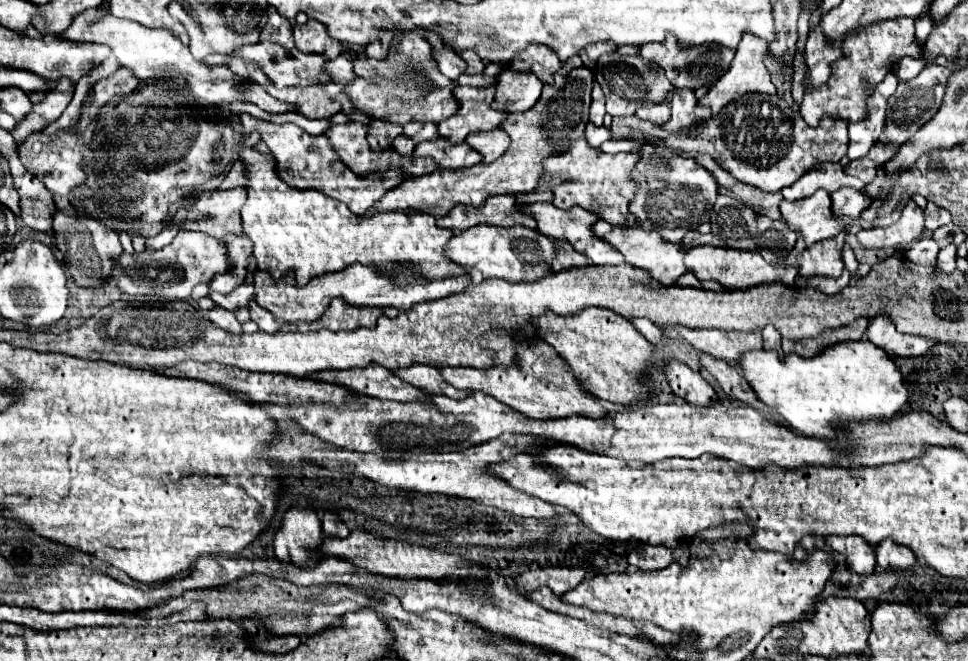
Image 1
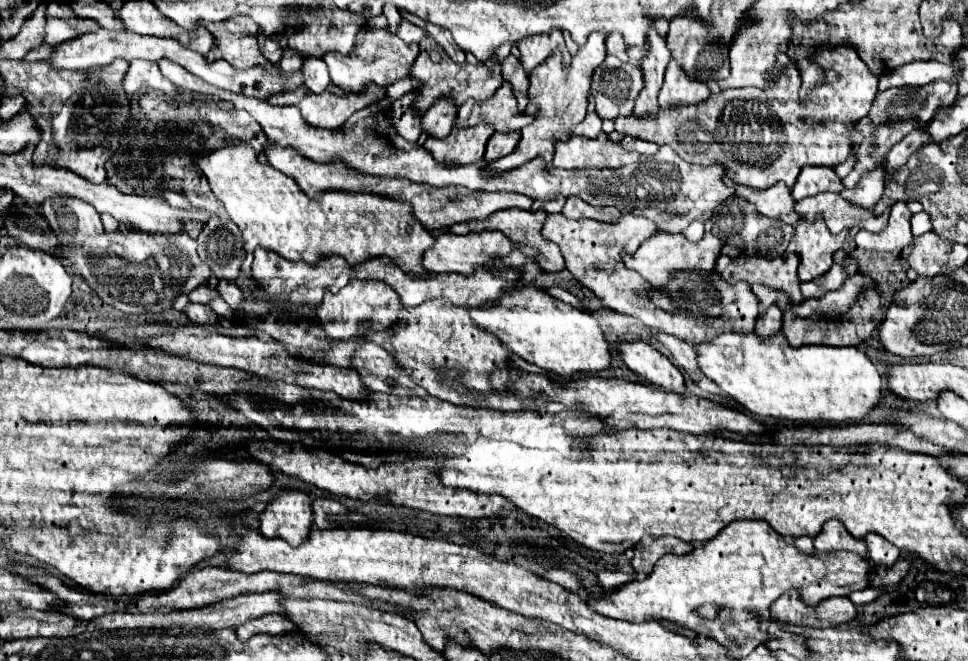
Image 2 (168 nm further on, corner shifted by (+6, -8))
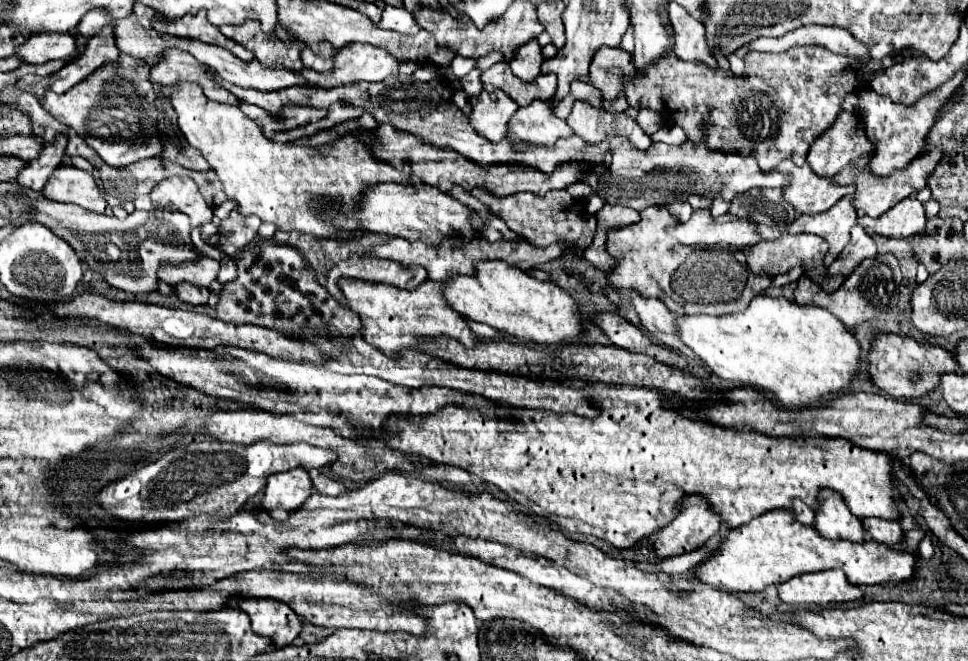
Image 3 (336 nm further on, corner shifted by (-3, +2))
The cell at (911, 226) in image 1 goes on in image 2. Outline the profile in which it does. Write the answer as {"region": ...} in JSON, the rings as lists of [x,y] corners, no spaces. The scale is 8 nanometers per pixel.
{"region":[[[898,201],[892,205],[888,227],[882,233],[870,235],[870,247],[876,251],[902,251],[908,249],[914,241],[912,231],[910,231],[910,209],[906,203]]]}

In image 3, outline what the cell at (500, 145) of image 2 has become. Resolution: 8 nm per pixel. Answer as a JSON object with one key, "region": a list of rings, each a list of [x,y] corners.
{"region":[[[533,101],[513,115],[513,125],[509,125],[507,135],[519,137],[525,143],[551,147],[557,139],[573,135],[573,129],[567,125],[567,121],[557,119],[549,111],[547,103]]]}

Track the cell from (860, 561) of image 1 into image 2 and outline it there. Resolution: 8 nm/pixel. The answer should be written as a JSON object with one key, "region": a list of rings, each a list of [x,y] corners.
{"region":[[[826,523],[824,531],[820,531],[820,535],[816,535],[814,547],[816,547],[818,553],[844,549],[844,551],[854,551],[854,553],[858,553],[864,559],[868,557],[866,543],[858,541],[858,539],[852,539],[848,535],[848,531],[844,531],[844,527],[840,527],[840,523]]]}

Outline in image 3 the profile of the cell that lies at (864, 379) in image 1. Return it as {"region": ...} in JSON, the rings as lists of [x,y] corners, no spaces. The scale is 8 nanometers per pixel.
{"region":[[[757,295],[745,311],[733,315],[681,315],[675,319],[681,341],[721,379],[737,381],[745,387],[771,393],[787,409],[799,409],[801,405],[815,405],[825,395],[837,395],[851,383],[859,367],[859,343],[853,333],[827,309],[817,305],[797,305],[785,297]]]}

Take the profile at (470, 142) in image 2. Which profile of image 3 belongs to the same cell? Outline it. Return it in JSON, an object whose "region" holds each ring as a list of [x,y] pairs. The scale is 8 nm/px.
{"region":[[[499,89],[493,95],[495,95],[495,99],[487,91],[481,91],[477,97],[473,97],[471,121],[473,121],[473,127],[483,137],[497,143],[497,141],[501,141],[501,137],[507,135],[509,119],[519,109],[519,105],[507,93],[503,93]]]}

